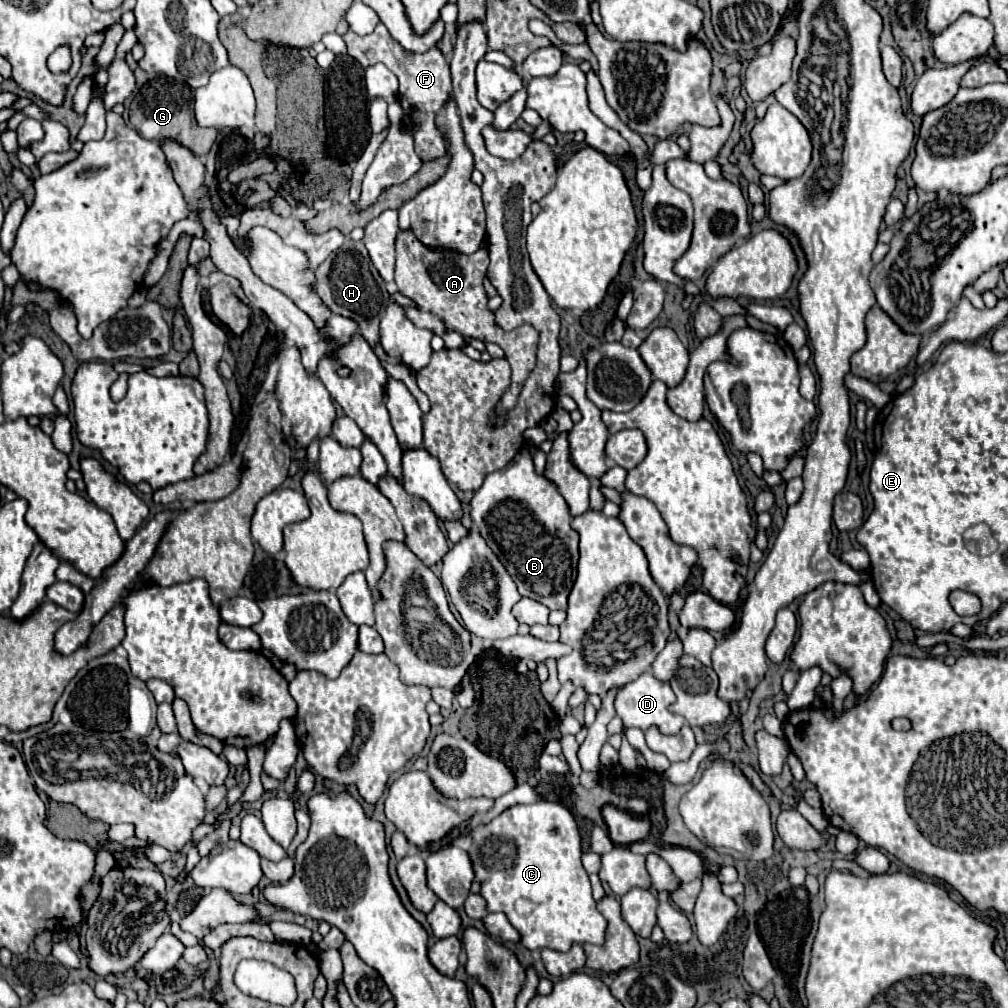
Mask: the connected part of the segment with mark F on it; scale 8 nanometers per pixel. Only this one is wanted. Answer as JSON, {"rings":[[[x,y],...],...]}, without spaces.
{"rings":[[[378,24],[376,30],[368,36],[358,36],[356,32],[348,30],[346,46],[348,46],[348,54],[354,60],[358,60],[364,68],[372,66],[376,62],[382,62],[400,80],[398,102],[402,104],[402,110],[404,110],[402,120],[412,130],[416,154],[422,158],[422,162],[432,162],[432,160],[444,156],[448,152],[448,142],[446,142],[444,134],[440,134],[440,128],[436,126],[436,116],[440,114],[440,110],[444,110],[444,102],[448,102],[448,98],[452,98],[452,82],[450,82],[450,66],[448,66],[448,60],[442,56],[442,52],[438,48],[432,48],[426,54],[406,52],[396,40],[392,40],[392,36],[388,34],[384,24]]]}

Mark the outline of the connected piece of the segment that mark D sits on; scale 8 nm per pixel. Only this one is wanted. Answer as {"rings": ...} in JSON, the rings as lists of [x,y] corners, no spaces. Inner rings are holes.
{"rings":[[[646,672],[638,680],[628,682],[624,688],[620,688],[620,692],[616,694],[616,714],[622,718],[624,728],[640,728],[642,732],[646,732],[656,726],[662,734],[678,734],[682,728],[682,718],[668,710],[674,700],[676,698],[670,684],[662,684],[652,676],[652,672]]]}

